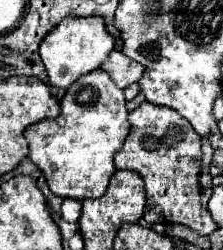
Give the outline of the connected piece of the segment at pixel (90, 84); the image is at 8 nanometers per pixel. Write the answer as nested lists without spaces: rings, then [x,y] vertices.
[[[97,69],[67,89],[57,119],[39,121],[25,131],[31,149],[29,159],[43,171],[49,189],[55,195],[83,201],[87,197],[97,199],[107,191],[107,185],[117,171],[113,155],[121,149],[131,129],[125,103],[123,89],[119,89],[105,71]]]

